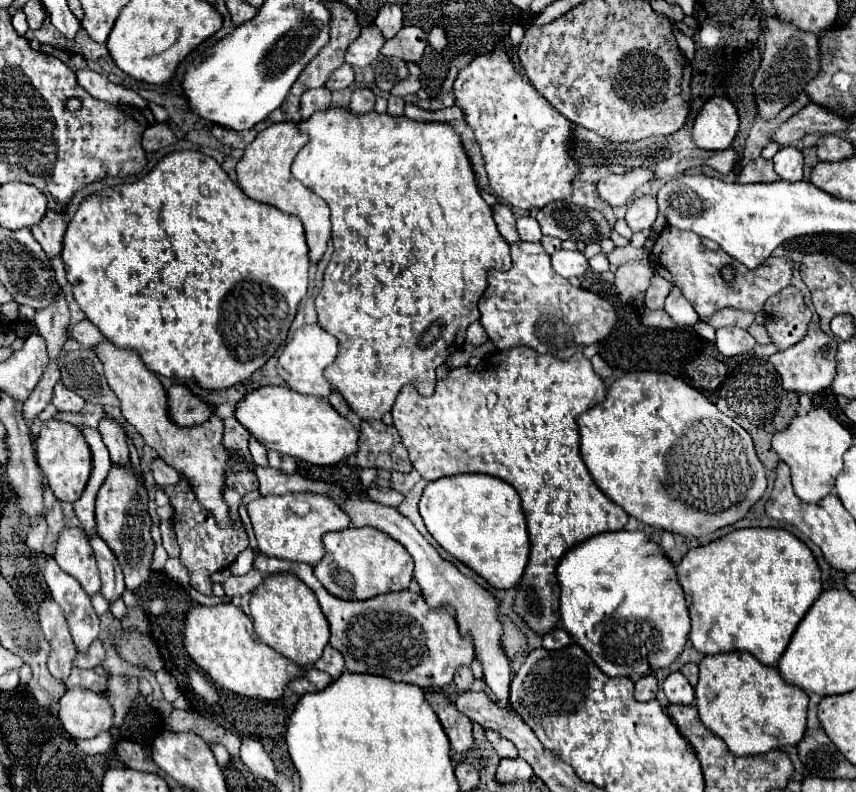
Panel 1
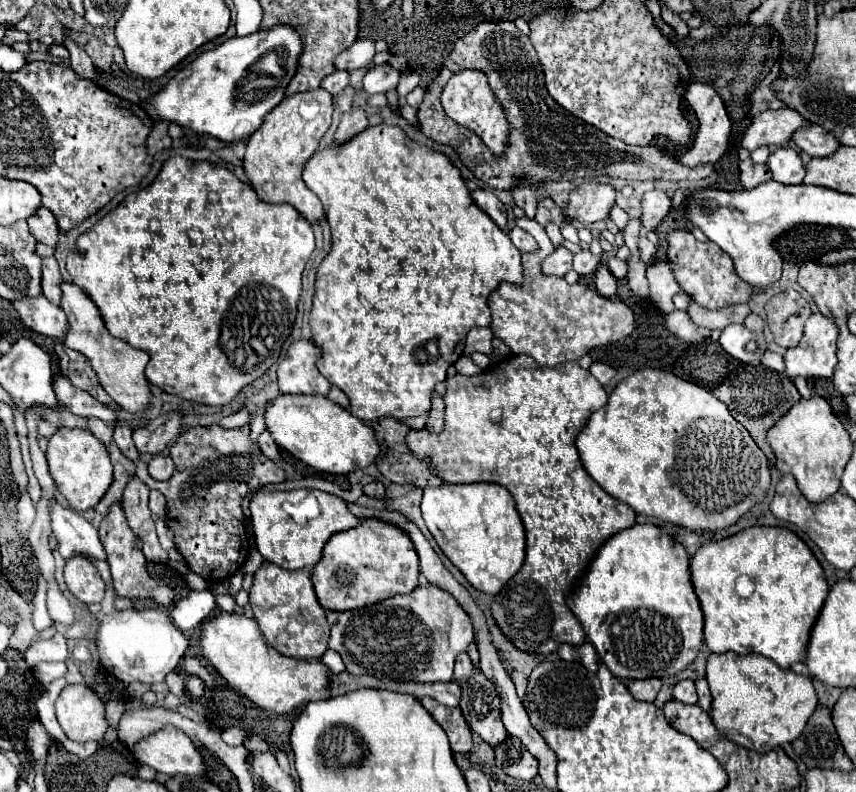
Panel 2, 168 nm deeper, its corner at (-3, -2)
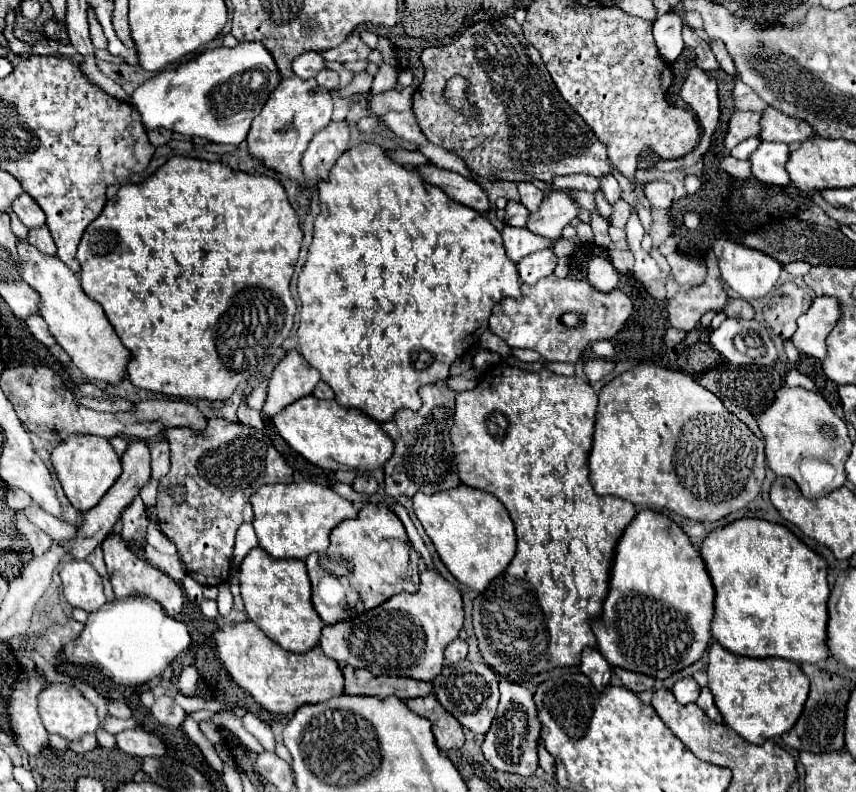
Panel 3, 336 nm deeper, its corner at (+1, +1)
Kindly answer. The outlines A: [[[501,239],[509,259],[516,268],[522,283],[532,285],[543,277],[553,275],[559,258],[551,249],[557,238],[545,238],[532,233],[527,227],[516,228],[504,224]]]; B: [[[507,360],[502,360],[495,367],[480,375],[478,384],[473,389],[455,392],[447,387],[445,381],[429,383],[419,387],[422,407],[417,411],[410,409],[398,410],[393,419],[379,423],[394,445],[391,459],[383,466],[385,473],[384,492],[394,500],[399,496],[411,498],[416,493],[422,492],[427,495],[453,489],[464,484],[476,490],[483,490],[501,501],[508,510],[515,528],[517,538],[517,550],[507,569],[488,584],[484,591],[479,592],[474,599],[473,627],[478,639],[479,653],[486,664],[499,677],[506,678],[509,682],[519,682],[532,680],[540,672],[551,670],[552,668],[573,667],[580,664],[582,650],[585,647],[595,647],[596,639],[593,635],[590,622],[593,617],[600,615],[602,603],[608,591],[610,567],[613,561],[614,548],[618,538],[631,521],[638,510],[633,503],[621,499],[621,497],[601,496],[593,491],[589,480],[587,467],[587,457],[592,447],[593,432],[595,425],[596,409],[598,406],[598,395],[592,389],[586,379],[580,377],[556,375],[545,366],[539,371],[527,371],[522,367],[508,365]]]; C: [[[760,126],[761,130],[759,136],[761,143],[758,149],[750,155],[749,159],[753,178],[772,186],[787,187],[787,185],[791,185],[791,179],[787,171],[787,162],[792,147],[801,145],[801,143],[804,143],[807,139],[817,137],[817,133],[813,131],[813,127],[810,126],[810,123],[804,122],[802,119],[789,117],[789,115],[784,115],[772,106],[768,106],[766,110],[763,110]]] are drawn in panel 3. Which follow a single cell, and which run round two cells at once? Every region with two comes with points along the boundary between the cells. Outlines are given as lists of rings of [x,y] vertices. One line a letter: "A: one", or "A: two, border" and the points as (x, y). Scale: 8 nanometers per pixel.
A: two, border (550, 250), (545, 248), (526, 254), (517, 264)
B: two, border (455, 392), (452, 424), (448, 436), (452, 445), (455, 472), (461, 483)
C: two, border (761, 140), (785, 142), (791, 147)

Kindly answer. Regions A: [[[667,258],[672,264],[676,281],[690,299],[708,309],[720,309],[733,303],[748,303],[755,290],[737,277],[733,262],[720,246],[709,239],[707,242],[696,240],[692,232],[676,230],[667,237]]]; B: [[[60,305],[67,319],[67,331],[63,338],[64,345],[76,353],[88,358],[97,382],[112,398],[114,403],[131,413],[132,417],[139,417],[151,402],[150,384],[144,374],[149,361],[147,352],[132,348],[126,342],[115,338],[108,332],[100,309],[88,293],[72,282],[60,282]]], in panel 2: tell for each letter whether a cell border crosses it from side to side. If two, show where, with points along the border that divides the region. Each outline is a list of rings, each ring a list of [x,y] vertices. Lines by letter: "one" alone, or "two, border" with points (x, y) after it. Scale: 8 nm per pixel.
A: one
B: one

